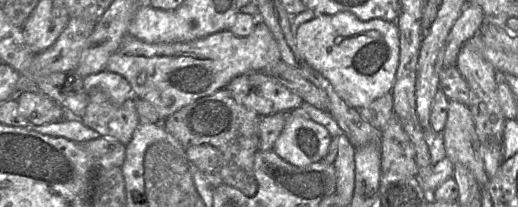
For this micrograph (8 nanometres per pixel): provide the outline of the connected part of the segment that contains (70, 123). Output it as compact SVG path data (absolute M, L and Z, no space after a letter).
M66 117L60 121L44 125L30 123L30 129L44 135L63 137L77 143L97 139L100 136L98 132L87 127L80 119L74 117Z

